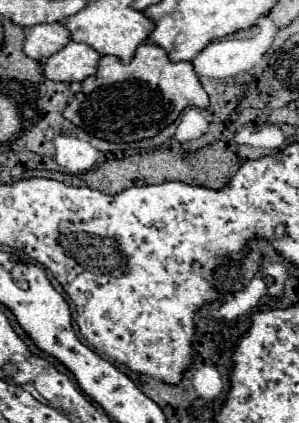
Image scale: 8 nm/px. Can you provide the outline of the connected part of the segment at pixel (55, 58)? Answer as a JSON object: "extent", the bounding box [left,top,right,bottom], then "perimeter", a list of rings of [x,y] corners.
{"extent":[42,42,102,82],"perimeter":[[[70,42],[66,48],[42,62],[44,76],[56,82],[82,82],[96,72],[100,58],[102,54],[98,54],[88,44]]]}

